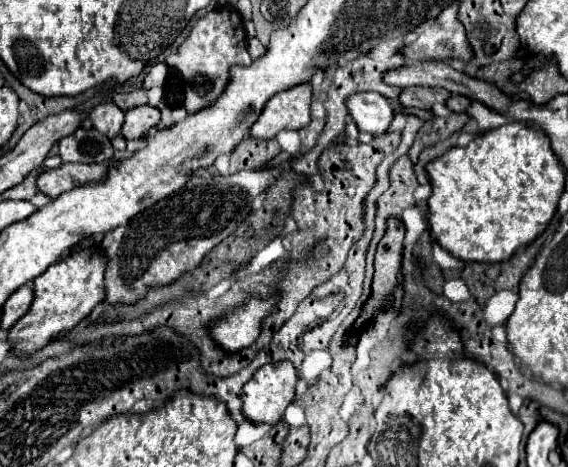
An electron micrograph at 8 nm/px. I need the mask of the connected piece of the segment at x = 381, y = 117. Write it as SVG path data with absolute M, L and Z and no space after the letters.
M357 92L347 100L347 108L359 130L371 136L387 134L395 116L389 100L379 92Z

